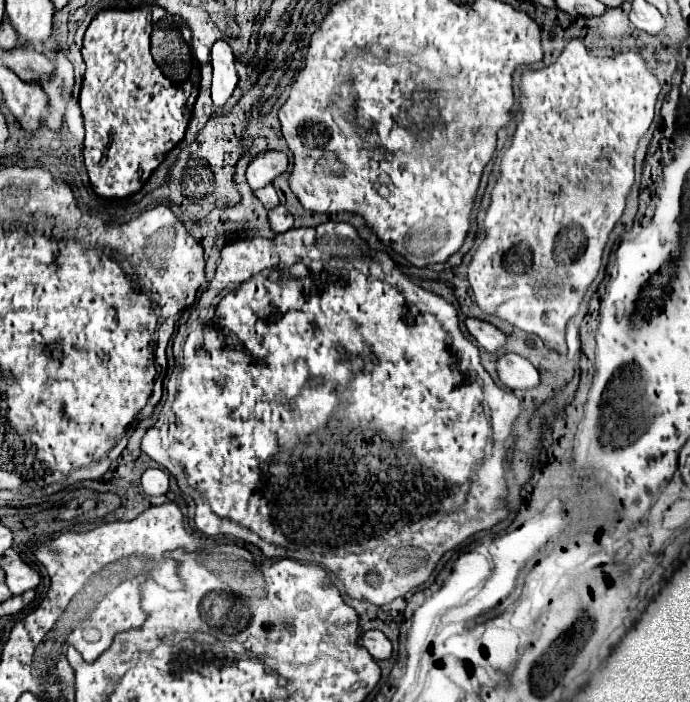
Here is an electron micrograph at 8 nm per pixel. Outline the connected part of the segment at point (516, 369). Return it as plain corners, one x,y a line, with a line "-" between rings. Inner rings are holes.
507,353
497,361
499,379
511,389
533,389
541,383
537,369
523,357
515,353

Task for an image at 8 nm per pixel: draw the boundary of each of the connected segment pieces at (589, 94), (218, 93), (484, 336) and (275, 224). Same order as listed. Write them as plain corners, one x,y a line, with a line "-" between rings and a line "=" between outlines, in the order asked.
571,39
553,65
547,65
543,69
525,69
521,73
521,105
519,105
521,119
515,127
513,141
501,159
501,171
499,171
499,177
497,177
495,187
491,191
491,203
485,211
483,239
479,241
479,245
475,249
471,263
467,265
467,279
469,279
473,293
475,293
475,303
483,313
493,315
503,321
509,321
511,325
515,325
527,333
539,335
549,345
549,349
553,349
557,353
567,353
565,325
571,317
577,315
579,305
587,293
587,287
591,285
591,281
595,279
595,275
599,271
603,247
609,239
609,233
615,227
613,217
623,215
625,201
627,201
629,191
633,187
633,155
635,155
639,139
647,133
647,129
654,119
659,93
661,93
661,81
647,69
647,63
639,51
625,51
625,53
617,53
613,57
593,57
587,53
585,45
579,39
=
221,39
211,49
211,65
213,65
213,85
211,97
215,107
225,107
225,103
233,97
237,87
237,71
235,57
231,47
=
467,319
465,325
467,325
467,331
477,339
477,343
489,353
495,353
495,351
503,349
505,343
507,343
505,333
499,331
491,323
485,323
485,321
479,321
479,319
=
279,205
269,211
269,223
275,233
285,233
293,229
293,215
283,205

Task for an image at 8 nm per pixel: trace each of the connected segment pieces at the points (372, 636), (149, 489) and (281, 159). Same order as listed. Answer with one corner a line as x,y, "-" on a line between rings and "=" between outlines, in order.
365,631
361,635
361,645
367,647
373,659
389,659
391,657
391,641
385,637
383,631
=
147,469
141,477
141,487
147,495
163,495
169,489
169,475
163,469
=
281,151
259,153
247,167
247,183
251,189
271,185
287,169
287,155

